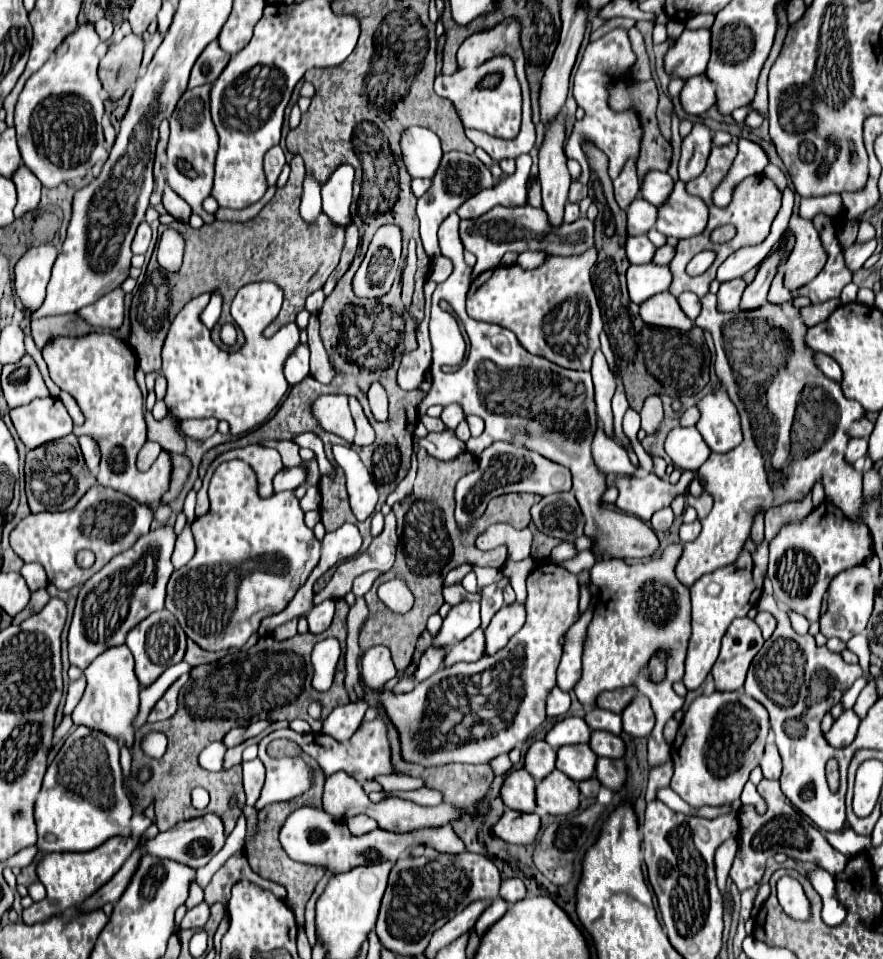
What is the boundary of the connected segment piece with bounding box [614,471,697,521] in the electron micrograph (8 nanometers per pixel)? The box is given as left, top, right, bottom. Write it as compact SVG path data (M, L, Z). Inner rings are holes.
M683 471L676 483L668 483L656 475L644 477L616 477L614 487L618 489L616 507L624 513L632 513L642 521L650 521L650 517L672 503L678 493L684 493L690 482L696 478L696 471Z

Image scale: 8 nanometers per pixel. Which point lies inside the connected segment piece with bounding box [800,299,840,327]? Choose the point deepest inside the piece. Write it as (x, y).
(813, 314)

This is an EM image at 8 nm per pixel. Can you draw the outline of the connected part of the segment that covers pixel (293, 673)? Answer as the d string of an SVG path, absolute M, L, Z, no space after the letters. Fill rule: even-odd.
M336 599L336 613L332 625L318 635L312 633L296 633L294 637L286 641L278 641L272 635L270 637L260 637L254 647L248 651L232 651L226 657L222 657L216 663L210 665L200 665L192 667L188 683L182 687L178 695L178 711L158 723L146 723L138 733L144 735L148 731L162 731L168 737L168 749L160 759L142 759L142 765L152 767L152 779L144 785L132 783L134 795L128 795L132 801L134 811L144 811L146 803L154 801L156 809L156 825L160 831L168 831L182 819L196 817L198 811L192 809L190 805L190 793L194 787L204 787L210 793L210 811L220 815L226 827L226 833L230 833L236 825L236 819L240 817L240 807L232 805L232 797L244 801L244 791L242 791L242 767L232 767L228 773L210 773L204 771L198 765L198 753L202 747L208 743L220 741L226 731L232 727L248 725L256 719L266 719L266 721L278 721L278 719L306 719L312 725L312 731L320 731L320 721L314 721L306 709L312 699L318 699L322 703L322 719L340 703L346 705L348 693L344 689L344 659L338 661L334 683L328 691L320 693L312 687L312 647L326 637L336 637L340 641L340 647L346 649L346 615L348 615L348 603L344 599ZM272 691L272 693L268 693ZM256 711L256 713L252 713ZM204 715L206 715L206 725L204 725Z

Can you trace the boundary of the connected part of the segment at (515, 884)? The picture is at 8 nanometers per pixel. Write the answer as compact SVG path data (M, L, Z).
M502 879L500 883L500 897L508 903L516 903L526 897L526 887L520 879Z

